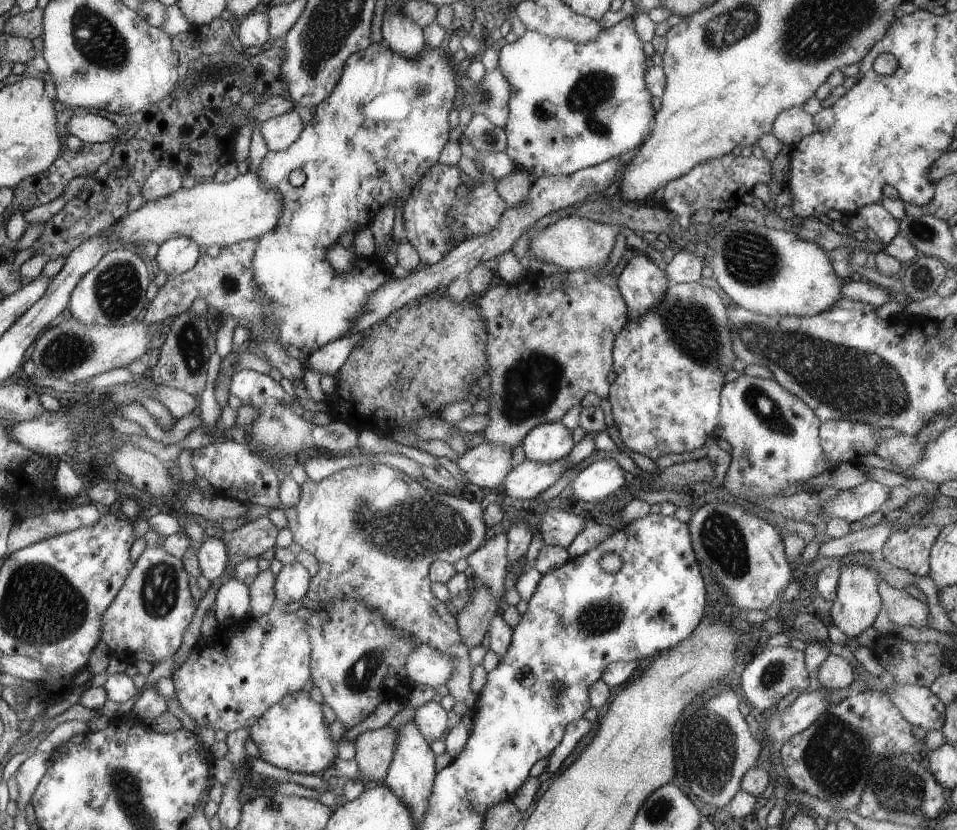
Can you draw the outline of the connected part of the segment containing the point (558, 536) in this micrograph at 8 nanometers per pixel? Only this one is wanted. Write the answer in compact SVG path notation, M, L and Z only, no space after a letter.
M556 501L548 503L540 524L544 544L568 549L586 529L584 514L575 516Z

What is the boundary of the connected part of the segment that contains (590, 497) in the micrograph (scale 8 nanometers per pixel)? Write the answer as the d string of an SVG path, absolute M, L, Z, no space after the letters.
M609 456L582 470L572 482L574 502L602 504L610 495L628 483L625 471Z

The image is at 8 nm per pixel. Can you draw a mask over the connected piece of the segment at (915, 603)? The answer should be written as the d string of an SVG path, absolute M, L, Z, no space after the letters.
M878 573L879 594L881 597L881 608L888 613L888 618L894 625L915 628L928 627L929 608L922 602L908 595L905 589L896 590L885 580L885 575Z

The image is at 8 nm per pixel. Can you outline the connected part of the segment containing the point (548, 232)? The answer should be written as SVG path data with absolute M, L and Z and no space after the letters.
M568 216L557 220L541 231L533 229L528 244L529 258L538 258L544 264L556 264L566 271L588 270L588 268L602 266L609 262L612 250L616 244L619 230L616 226L594 222L580 216Z

